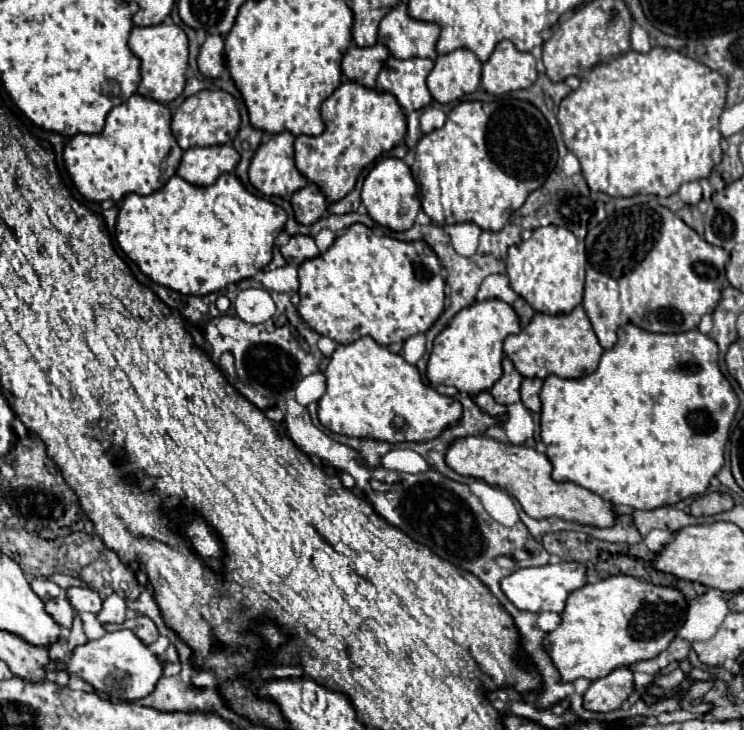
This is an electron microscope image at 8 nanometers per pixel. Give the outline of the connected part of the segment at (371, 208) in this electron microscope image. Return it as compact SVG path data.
M383 158L369 170L369 174L365 176L365 182L363 182L361 200L363 200L369 216L375 222L379 222L381 226L387 226L395 232L409 230L415 224L417 212L421 210L417 184L411 176L409 166L399 158Z

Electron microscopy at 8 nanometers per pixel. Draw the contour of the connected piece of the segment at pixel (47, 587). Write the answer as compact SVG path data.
M43 578L43 580L33 580L33 582L31 582L31 588L33 588L33 592L35 592L43 602L47 602L47 600L51 600L51 598L57 598L57 596L61 594L61 588L59 588L55 582L47 580L47 578Z

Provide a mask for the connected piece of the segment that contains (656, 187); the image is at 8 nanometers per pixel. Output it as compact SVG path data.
M657 46L647 54L629 50L611 60L603 60L589 74L583 72L581 86L561 100L557 120L563 142L579 158L581 172L591 190L615 198L629 198L637 192L671 196L683 182L707 178L713 166L721 162L719 116L723 112L725 92L727 84L723 84L719 72L673 48Z

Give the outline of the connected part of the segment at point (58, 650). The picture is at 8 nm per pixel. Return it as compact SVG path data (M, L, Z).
M63 638L53 644L49 649L49 657L51 660L65 660L69 656L67 645L63 642Z

